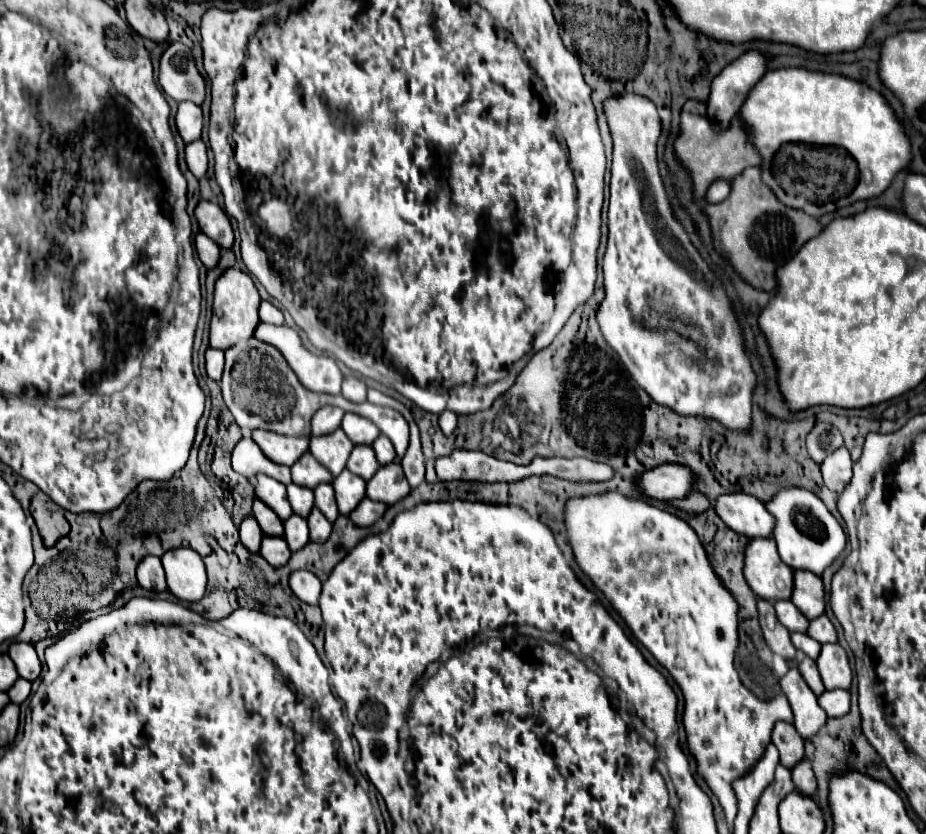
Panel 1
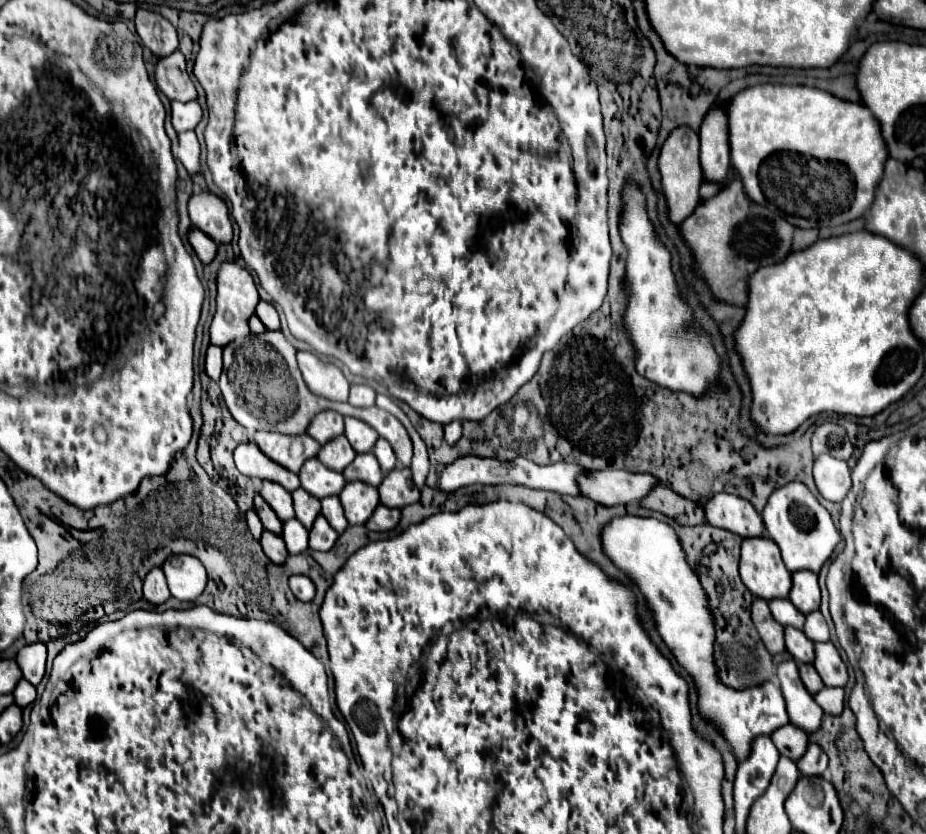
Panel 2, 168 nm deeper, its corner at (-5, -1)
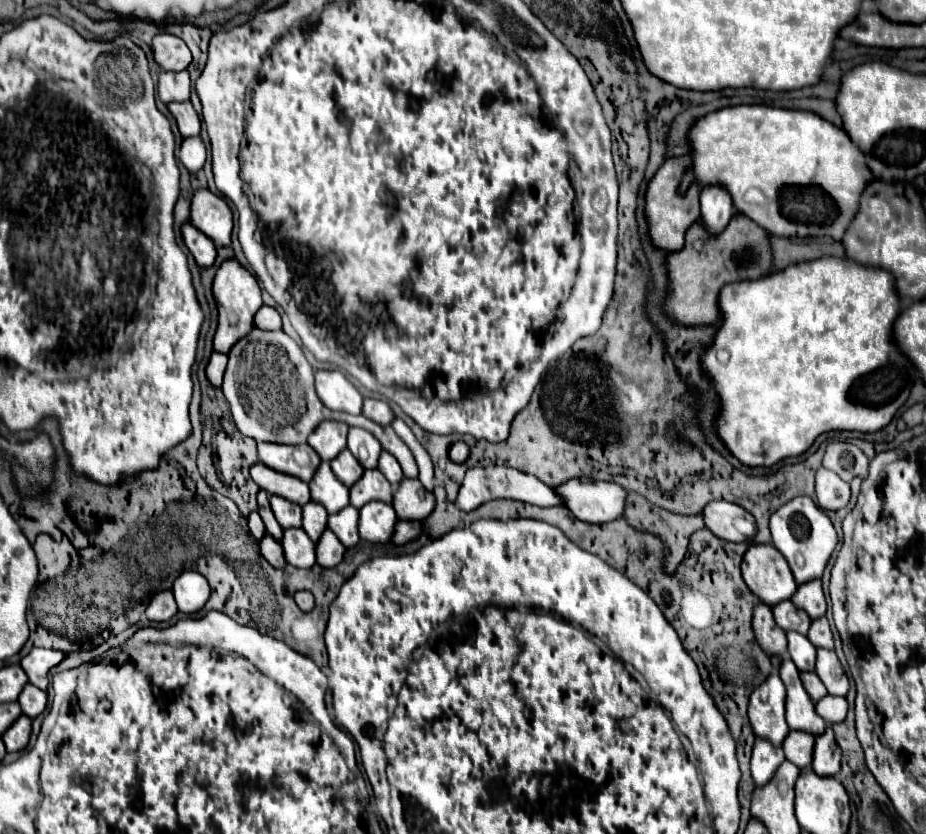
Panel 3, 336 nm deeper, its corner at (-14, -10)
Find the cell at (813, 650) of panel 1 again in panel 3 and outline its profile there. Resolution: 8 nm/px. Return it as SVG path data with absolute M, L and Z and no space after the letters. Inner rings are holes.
M788 632L788 654L798 670L812 672L816 666L816 648L810 640L798 632Z

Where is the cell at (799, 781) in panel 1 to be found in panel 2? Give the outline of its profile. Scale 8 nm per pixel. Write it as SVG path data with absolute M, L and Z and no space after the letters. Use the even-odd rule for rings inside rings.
M811 743L811 745L807 747L807 751L805 751L805 755L797 761L797 767L799 767L799 771L801 771L803 775L807 775L807 777L823 775L825 769L827 769L827 755L825 755L825 751L823 751L819 745Z

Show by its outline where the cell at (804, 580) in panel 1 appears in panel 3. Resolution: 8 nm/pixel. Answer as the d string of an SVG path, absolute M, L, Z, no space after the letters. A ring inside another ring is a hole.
M810 580L802 586L798 586L796 594L792 596L792 602L798 608L802 608L812 620L822 618L826 614L826 598L824 598L820 580Z

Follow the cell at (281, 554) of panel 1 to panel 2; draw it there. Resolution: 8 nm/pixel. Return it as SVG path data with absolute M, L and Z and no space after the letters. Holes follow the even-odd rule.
M263 531L263 535L261 535L261 547L263 547L263 551L265 551L265 555L273 561L273 563L277 563L277 565L281 565L285 559L287 559L287 551L285 551L285 543L283 543L283 539L279 537L279 535L273 535L271 531Z

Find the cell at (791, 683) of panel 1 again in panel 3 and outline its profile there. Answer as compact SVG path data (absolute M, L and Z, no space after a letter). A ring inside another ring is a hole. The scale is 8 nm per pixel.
M790 658L782 660L780 678L786 686L786 720L790 730L810 732L812 736L820 736L826 730L826 722L814 712L814 702L804 692L800 672L794 668Z

